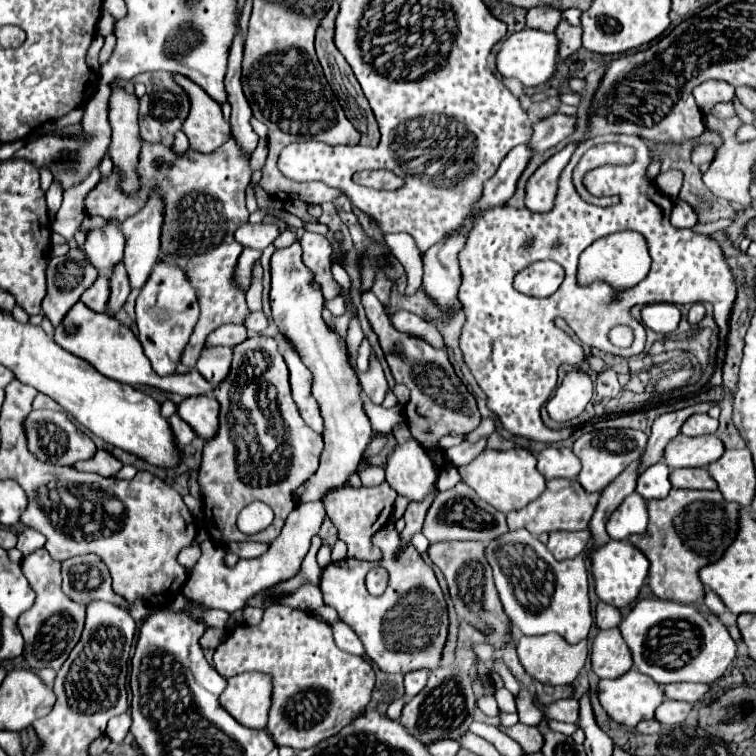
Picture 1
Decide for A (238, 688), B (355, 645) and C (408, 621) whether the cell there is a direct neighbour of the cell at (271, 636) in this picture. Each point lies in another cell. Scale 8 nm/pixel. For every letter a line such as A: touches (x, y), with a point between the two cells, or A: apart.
A: touches (271, 688)
B: touches (339, 647)
C: touches (369, 660)

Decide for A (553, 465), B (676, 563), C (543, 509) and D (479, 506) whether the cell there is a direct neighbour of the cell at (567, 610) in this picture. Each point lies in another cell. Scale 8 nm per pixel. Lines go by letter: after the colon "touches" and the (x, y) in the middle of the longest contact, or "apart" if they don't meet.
A: apart
B: apart
C: touches (527, 531)
D: touches (499, 537)

